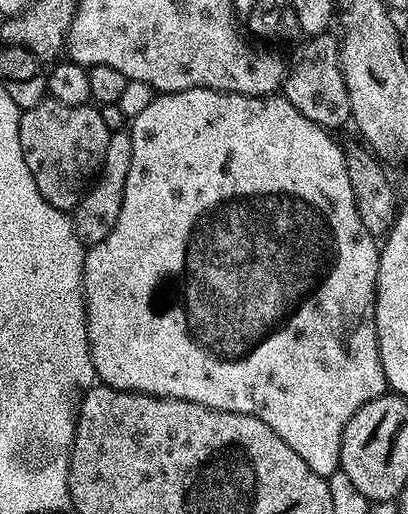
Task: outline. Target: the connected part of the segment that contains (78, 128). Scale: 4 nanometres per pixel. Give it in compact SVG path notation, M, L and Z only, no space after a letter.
M45 98L38 106L23 109L18 138L22 142L22 158L26 158L26 170L30 170L34 186L38 186L38 194L50 206L71 213L104 165L109 135L96 106L62 106L62 102Z

